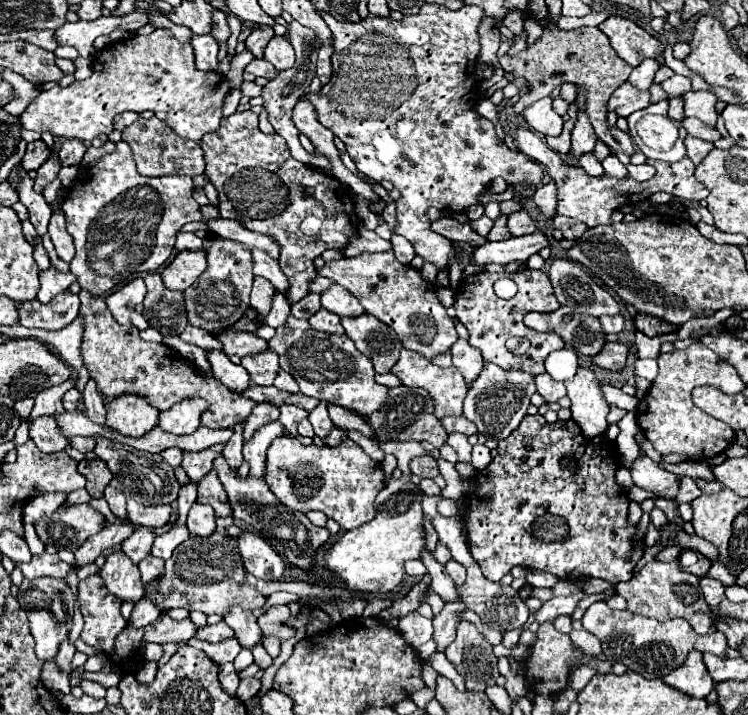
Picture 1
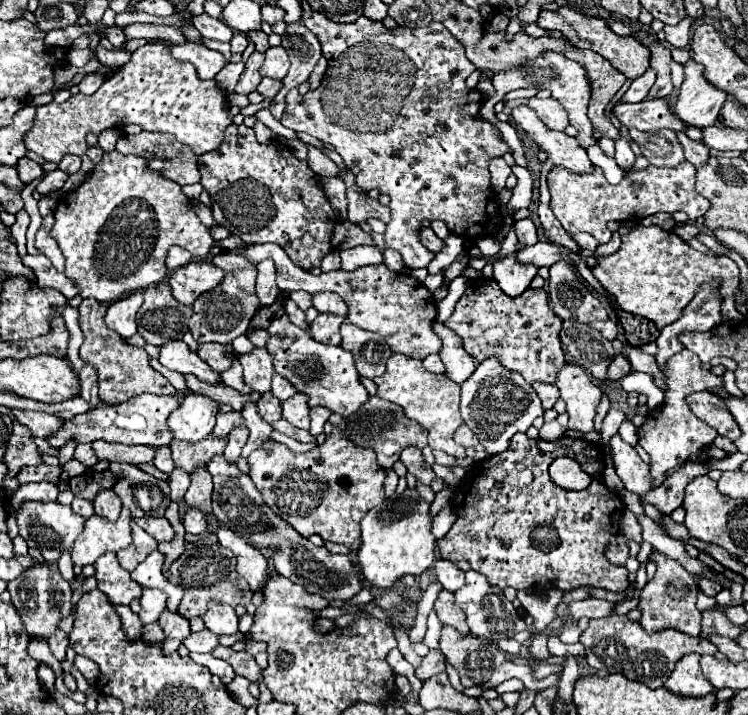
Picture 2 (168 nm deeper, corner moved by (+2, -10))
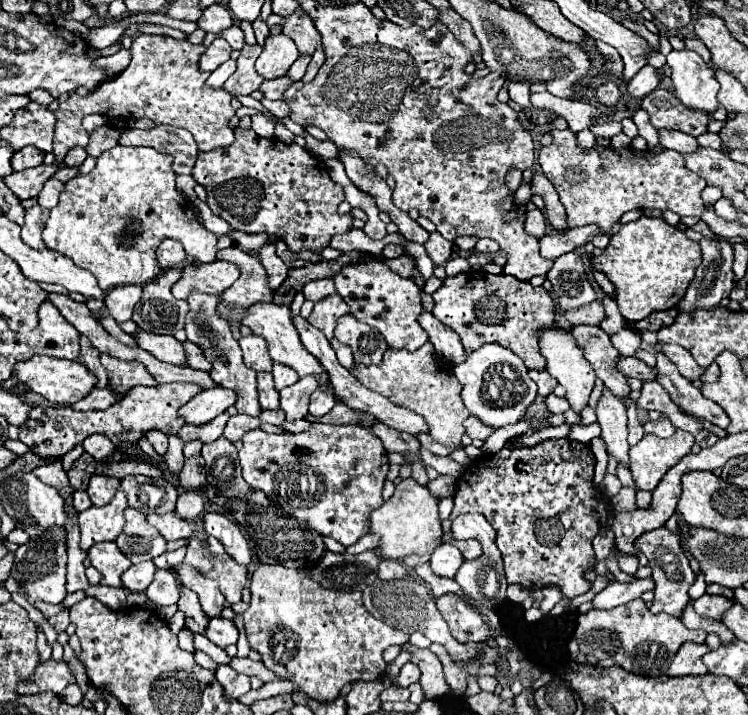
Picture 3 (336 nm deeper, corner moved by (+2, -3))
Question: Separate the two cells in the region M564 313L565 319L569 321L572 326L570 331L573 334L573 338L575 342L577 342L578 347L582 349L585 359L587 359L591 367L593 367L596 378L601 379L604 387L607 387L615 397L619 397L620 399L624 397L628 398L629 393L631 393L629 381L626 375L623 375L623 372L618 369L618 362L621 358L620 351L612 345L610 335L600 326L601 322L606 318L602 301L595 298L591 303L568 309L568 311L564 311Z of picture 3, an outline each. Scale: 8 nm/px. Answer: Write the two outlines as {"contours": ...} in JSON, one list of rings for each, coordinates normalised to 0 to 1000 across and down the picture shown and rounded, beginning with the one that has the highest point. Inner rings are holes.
{"contours":[[[[795,417],[790,424],[783,424],[777,429],[763,431],[754,435],[755,446],[761,449],[763,456],[767,455],[799,455],[809,448],[809,434],[805,421]]],[[[767,455],[762,463],[782,502],[793,513],[797,529],[803,530],[807,541],[822,555],[840,557],[844,541],[837,524],[826,516],[830,495],[818,483],[816,469],[799,455]]]]}

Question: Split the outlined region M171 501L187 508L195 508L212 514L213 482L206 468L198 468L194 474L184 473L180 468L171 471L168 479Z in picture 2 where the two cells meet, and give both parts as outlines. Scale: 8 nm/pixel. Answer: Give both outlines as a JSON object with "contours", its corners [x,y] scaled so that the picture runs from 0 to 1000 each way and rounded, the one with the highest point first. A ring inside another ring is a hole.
{"contours":[[[[241,655],[229,659],[225,670],[229,701],[238,706],[249,706],[247,690],[255,677],[254,663],[246,662]]],[[[265,655],[254,663],[255,677],[247,690],[250,710],[261,710],[275,719],[283,719],[285,674],[275,655]]]]}

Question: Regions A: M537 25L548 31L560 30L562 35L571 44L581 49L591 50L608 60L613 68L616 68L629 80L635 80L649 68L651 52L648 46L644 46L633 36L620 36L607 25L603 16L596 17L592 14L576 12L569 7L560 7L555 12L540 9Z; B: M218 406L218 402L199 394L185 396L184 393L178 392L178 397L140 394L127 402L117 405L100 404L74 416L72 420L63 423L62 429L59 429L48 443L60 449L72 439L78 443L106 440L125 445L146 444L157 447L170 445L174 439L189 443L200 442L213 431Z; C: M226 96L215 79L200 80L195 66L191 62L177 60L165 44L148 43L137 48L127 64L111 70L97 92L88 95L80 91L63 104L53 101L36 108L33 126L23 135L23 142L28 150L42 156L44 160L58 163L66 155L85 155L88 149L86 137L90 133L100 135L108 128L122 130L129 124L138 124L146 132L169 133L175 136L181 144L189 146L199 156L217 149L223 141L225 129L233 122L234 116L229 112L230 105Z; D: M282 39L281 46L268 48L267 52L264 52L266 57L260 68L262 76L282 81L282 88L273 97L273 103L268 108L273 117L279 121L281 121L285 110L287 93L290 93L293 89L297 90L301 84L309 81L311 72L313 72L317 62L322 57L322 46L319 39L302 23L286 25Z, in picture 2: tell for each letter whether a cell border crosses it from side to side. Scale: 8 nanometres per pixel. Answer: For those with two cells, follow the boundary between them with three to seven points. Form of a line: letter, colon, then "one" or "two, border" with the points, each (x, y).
A: one
B: two, border (184, 395), (179, 401), (179, 405), (166, 419), (166, 424), (173, 439)
C: one
D: two, border (282, 45), (289, 59), (287, 73), (282, 80)

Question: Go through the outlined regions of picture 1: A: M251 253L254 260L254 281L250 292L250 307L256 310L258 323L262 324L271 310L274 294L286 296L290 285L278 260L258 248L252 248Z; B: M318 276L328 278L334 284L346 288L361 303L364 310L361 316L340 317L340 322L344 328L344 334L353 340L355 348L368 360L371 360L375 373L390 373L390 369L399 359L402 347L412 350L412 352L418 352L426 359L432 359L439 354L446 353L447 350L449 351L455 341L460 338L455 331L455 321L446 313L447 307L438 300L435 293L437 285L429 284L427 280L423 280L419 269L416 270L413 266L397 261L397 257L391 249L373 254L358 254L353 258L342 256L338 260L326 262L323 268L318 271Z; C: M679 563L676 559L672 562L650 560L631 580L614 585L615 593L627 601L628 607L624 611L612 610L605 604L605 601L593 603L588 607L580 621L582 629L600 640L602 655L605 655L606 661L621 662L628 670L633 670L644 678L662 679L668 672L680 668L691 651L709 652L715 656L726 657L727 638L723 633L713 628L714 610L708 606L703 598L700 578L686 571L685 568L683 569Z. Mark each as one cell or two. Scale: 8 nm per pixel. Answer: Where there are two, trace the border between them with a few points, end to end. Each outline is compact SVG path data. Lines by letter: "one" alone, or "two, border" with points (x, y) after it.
A: two, border (254, 276), (261, 275), (264, 277), (276, 292)
B: two, border (364, 313), (374, 315), (386, 323), (396, 333), (402, 346)
C: two, border (625, 609), (658, 621), (676, 617), (683, 618), (700, 634), (713, 628)

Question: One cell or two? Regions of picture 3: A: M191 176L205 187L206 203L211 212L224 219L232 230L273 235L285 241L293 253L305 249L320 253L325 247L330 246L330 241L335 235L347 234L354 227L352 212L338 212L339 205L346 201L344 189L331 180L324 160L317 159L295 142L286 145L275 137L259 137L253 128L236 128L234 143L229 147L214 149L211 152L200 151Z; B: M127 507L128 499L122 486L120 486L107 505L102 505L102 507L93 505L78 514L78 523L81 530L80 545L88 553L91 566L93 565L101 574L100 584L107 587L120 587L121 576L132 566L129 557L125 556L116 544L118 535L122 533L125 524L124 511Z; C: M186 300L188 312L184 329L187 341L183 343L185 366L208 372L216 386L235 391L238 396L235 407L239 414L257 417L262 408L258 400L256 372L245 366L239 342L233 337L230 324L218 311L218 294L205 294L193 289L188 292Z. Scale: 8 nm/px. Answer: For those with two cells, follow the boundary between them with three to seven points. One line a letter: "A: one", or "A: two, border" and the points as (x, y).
A: one
B: two, border (115, 541), (95, 542), (86, 551)
C: two, border (186, 341), (193, 342), (199, 348), (210, 365), (208, 372)

